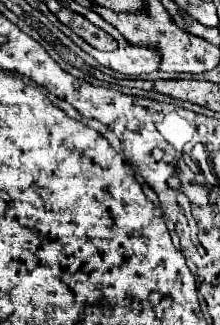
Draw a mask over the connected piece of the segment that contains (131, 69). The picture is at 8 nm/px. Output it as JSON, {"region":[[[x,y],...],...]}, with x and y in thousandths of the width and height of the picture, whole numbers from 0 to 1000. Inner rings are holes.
{"region":[[[273,86],[273,92],[291,105],[318,105],[318,117],[382,160],[427,172],[482,209],[509,209],[509,215],[582,228],[582,234],[636,234],[636,228],[682,228],[682,222],[718,215],[718,172],[673,148],[636,148],[636,142],[600,142],[600,135],[545,135],[545,148],[527,160],[455,160],[400,135],[382,135],[382,123],[364,111],[327,105],[318,86]]]}

